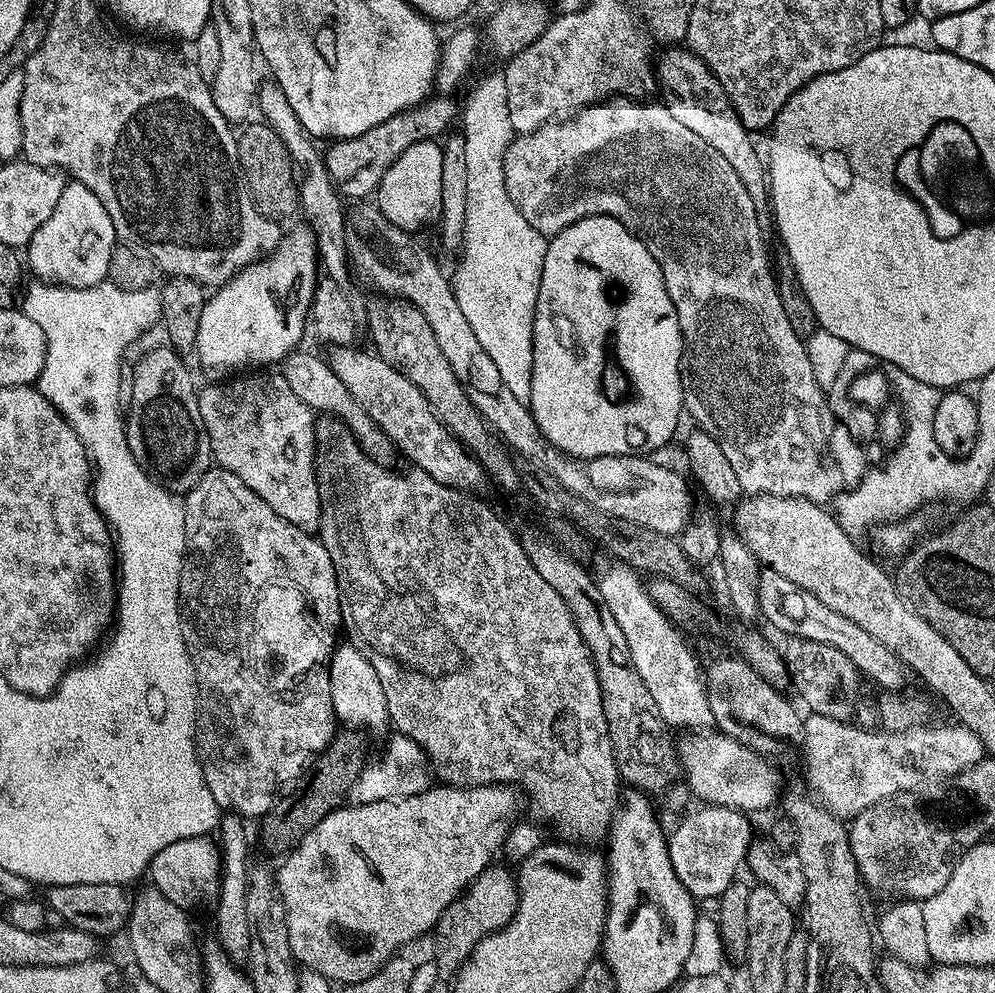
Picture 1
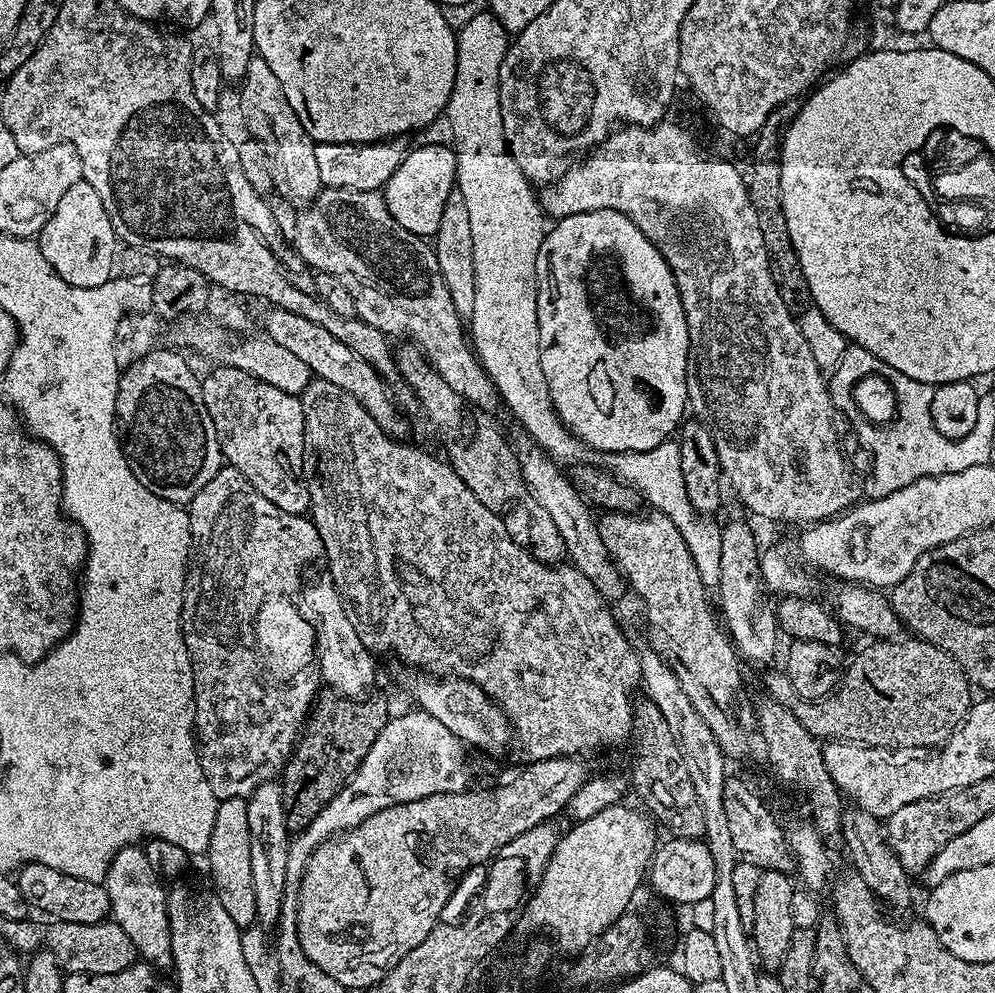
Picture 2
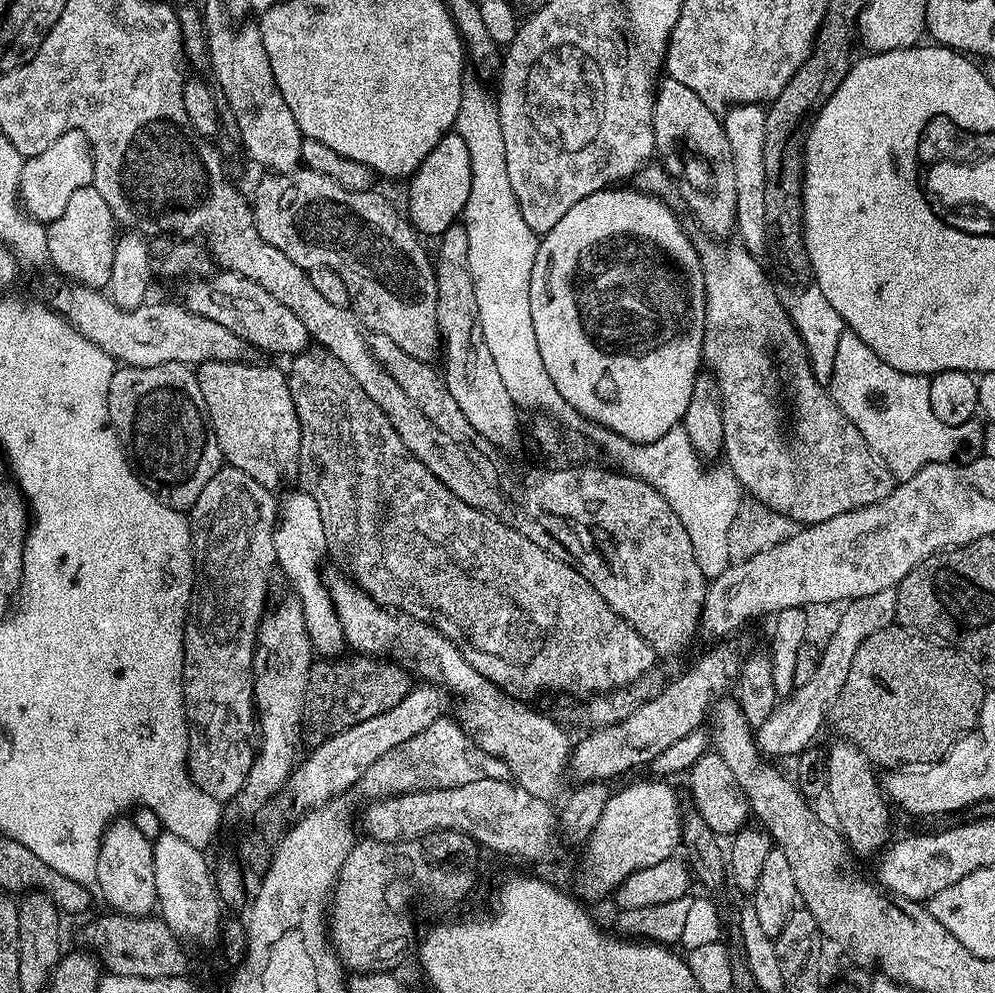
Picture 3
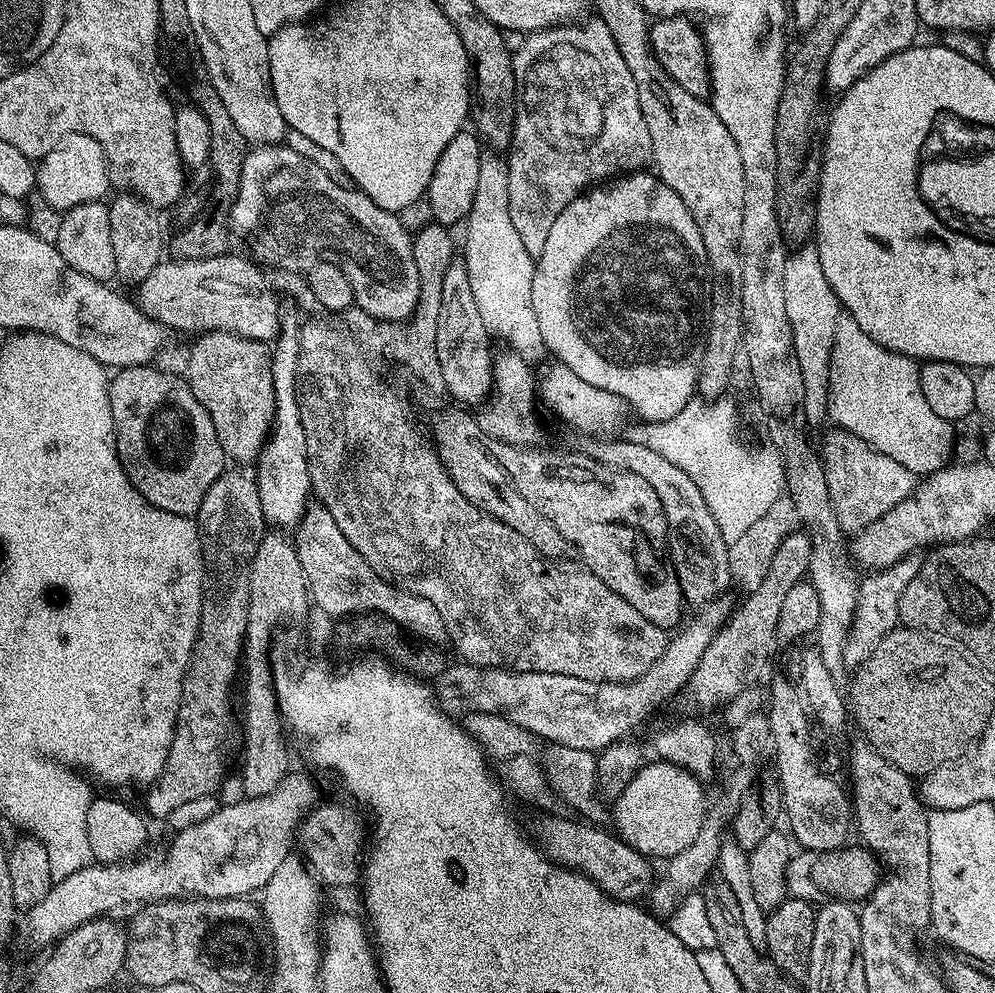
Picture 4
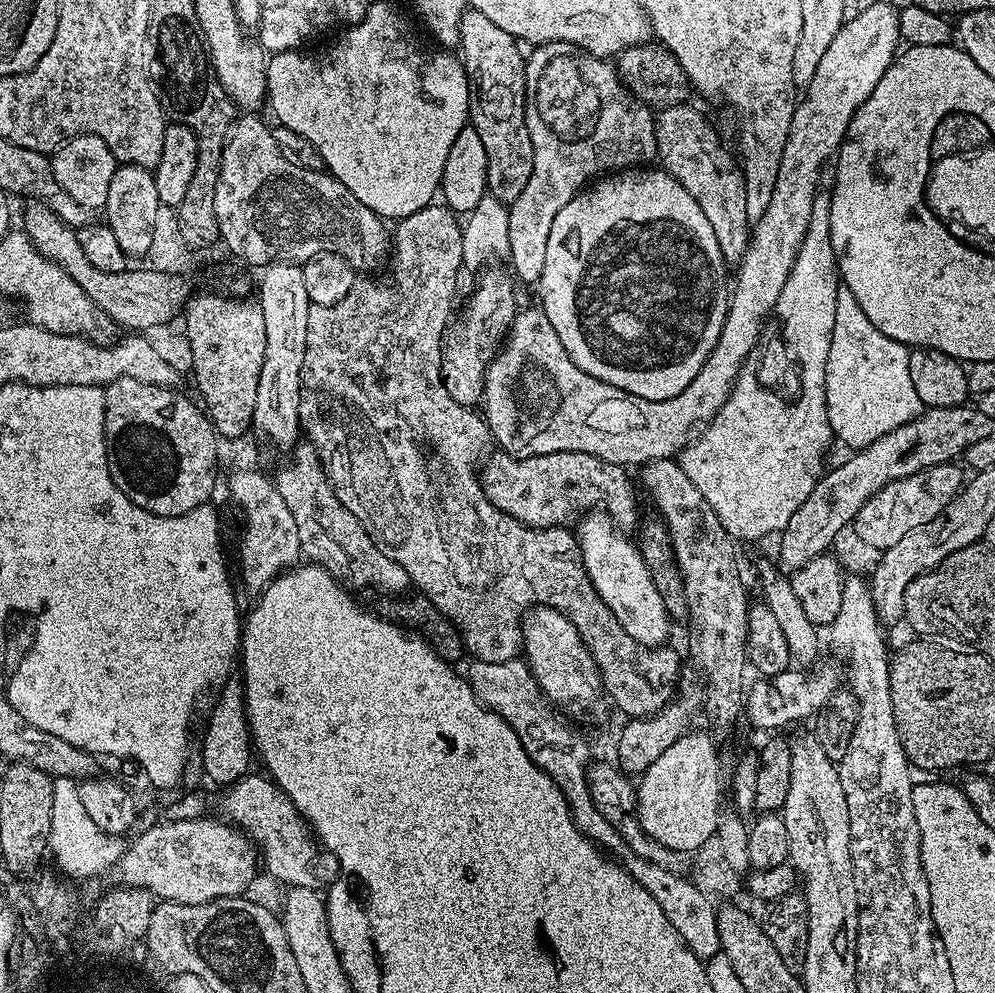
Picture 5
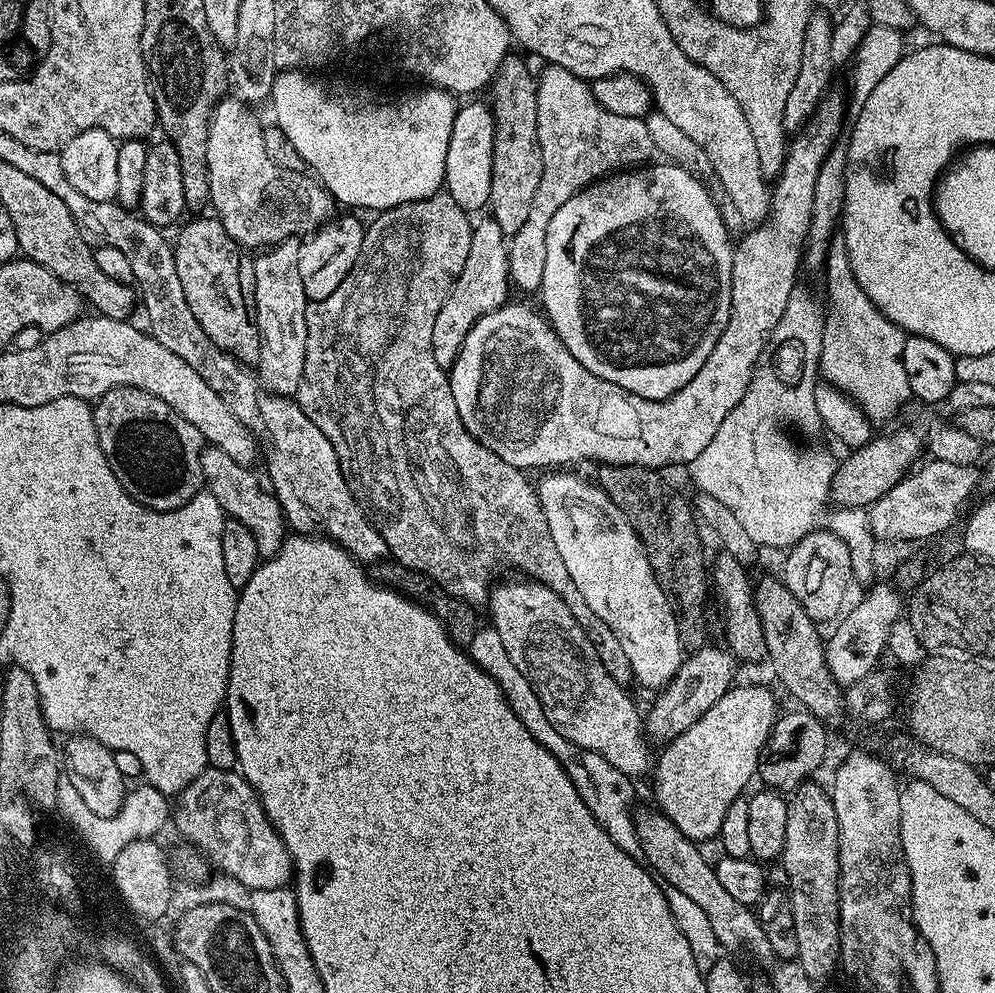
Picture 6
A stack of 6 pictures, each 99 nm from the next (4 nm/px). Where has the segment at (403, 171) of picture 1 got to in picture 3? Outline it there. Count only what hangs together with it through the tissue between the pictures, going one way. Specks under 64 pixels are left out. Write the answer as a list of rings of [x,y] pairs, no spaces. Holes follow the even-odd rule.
[[[454,130],[447,132],[407,181],[406,216],[421,237],[440,238],[448,227],[463,217],[466,198],[470,198],[471,181],[470,150],[466,150],[466,142]]]

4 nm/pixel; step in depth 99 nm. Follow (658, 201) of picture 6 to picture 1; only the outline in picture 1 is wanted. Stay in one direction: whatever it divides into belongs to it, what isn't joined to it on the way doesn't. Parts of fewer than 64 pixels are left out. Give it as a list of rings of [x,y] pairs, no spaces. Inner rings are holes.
[[[613,216],[582,218],[548,240],[546,258],[542,262],[542,278],[538,286],[538,302],[532,327],[532,349],[534,362],[527,405],[532,410],[534,422],[538,422],[538,430],[542,430],[546,439],[567,456],[589,460],[599,456],[656,454],[656,451],[675,434],[676,427],[680,424],[680,412],[682,416],[685,411],[684,391],[680,381],[680,359],[684,353],[684,343],[678,326],[678,314],[674,310],[674,302],[670,302],[670,294],[666,294],[666,282],[662,278],[662,270],[654,254],[650,254],[645,244]]]

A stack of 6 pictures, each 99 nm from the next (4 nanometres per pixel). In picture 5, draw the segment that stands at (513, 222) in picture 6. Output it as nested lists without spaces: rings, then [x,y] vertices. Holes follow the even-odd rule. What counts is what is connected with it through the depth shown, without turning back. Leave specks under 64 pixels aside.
[[[469,7],[460,19],[459,55],[468,76],[468,118],[486,150],[487,195],[510,206],[522,194],[534,168],[534,152],[526,126],[524,105],[525,53],[506,30],[494,26],[486,14]]]

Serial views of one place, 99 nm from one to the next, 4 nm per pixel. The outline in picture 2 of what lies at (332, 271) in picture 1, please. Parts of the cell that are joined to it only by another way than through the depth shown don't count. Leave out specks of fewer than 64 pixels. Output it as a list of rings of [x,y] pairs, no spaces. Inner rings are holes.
[[[253,55],[250,66],[246,66],[246,74],[238,85],[238,91],[240,116],[248,127],[247,135],[266,149],[275,191],[280,191],[292,204],[311,204],[324,188],[314,154],[317,141],[312,140],[310,134],[306,134],[302,122],[298,122],[298,114],[294,114],[294,106],[290,106],[274,70],[266,66],[261,56]]]

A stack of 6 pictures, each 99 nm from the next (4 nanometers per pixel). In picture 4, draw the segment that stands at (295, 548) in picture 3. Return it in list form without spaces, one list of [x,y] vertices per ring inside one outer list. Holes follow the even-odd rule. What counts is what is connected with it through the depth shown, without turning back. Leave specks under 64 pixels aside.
[[[285,319],[280,325],[278,337],[270,348],[276,403],[272,430],[268,434],[268,441],[264,443],[264,449],[260,452],[260,459],[254,464],[254,479],[258,498],[262,502],[264,519],[269,525],[280,530],[292,530],[299,525],[312,496],[310,466],[306,458],[306,430],[302,430],[302,414],[298,410],[296,397],[299,353],[300,328],[294,321]]]

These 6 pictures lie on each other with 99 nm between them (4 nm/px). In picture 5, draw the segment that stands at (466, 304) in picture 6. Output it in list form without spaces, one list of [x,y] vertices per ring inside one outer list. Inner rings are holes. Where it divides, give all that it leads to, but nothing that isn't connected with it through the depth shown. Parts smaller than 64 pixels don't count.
[[[491,268],[479,273],[480,285],[473,290],[460,321],[456,325],[453,323],[445,331],[440,346],[440,377],[444,379],[450,398],[465,406],[475,405],[475,400],[477,403],[483,397],[484,371],[490,359],[488,344],[499,345],[507,337],[508,329],[518,311],[511,277],[506,272],[504,274]]]

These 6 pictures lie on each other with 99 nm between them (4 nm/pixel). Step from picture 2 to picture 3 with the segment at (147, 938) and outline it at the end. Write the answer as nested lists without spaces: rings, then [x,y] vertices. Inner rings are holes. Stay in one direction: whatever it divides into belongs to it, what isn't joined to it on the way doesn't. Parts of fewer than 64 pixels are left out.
[[[117,818],[104,831],[96,859],[95,887],[100,888],[113,913],[121,916],[153,915],[157,902],[152,841],[134,826],[132,819]]]

